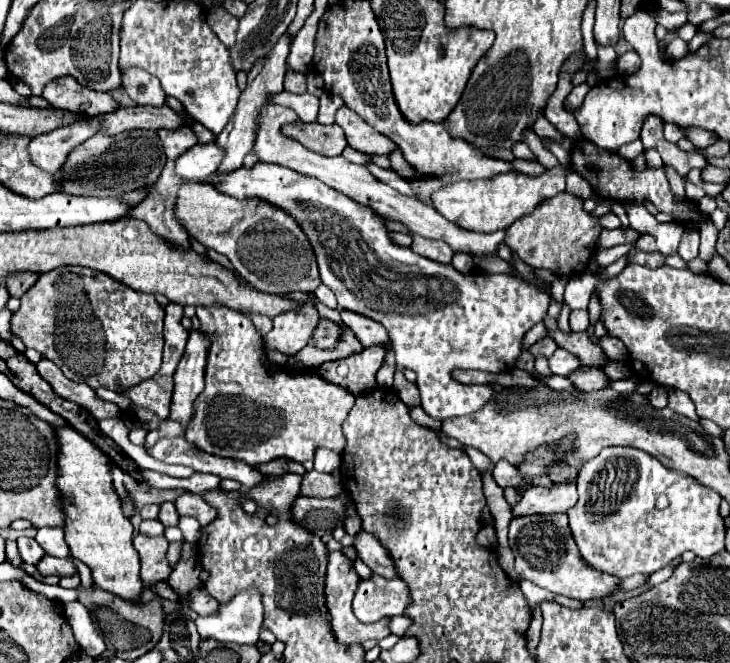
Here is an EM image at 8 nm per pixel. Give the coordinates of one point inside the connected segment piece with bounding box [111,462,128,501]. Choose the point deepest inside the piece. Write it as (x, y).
(117, 474)

